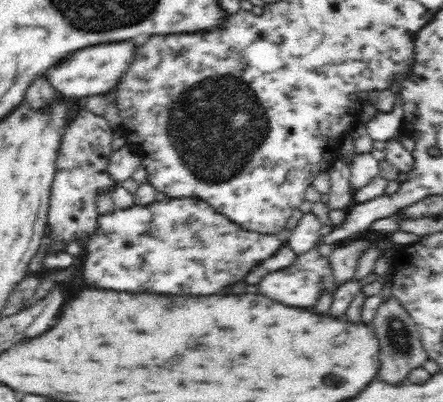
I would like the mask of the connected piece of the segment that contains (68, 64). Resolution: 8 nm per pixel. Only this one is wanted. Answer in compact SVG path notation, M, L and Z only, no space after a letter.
M132 40L90 46L86 50L78 50L74 54L70 54L70 58L66 58L60 64L54 64L47 70L45 76L60 95L68 98L79 99L84 96L104 94L104 92L110 92L112 88L116 88L124 74L128 72L130 64L136 58L136 48L138 45L134 44Z

